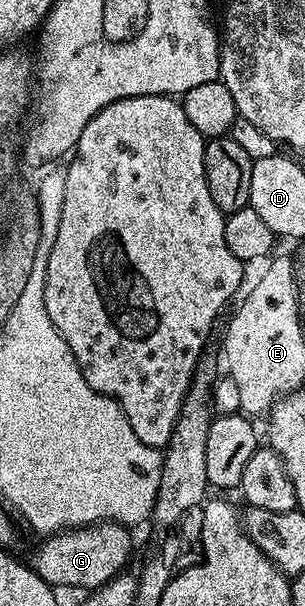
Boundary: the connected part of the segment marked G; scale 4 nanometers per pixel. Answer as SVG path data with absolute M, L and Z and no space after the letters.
M100 522L89 524L85 528L73 528L66 532L56 532L55 535L40 539L39 549L35 552L33 567L35 573L42 580L54 586L56 589L62 588L87 588L83 590L94 590L100 588L107 580L118 576L120 572L128 567L127 555L131 552L131 536L126 527L114 522Z

